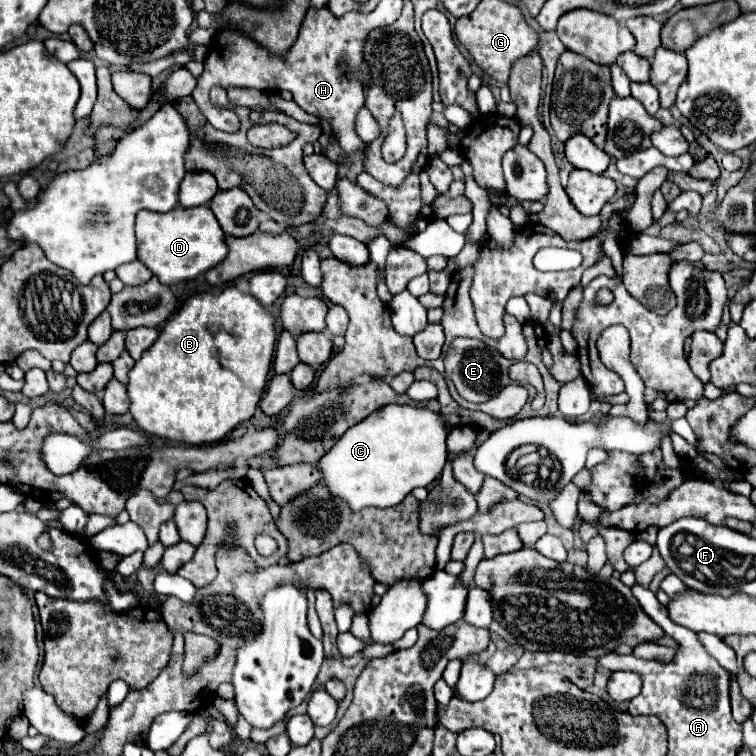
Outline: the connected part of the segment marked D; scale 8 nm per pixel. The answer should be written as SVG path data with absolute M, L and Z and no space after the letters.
M176 206L170 212L158 214L150 210L142 210L136 216L136 238L138 238L138 260L144 262L162 284L178 284L184 280L192 280L198 274L208 272L216 264L220 264L226 254L224 232L214 220L214 214L208 206L182 208Z

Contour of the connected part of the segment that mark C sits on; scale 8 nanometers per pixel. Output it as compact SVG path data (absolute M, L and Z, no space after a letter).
M386 404L362 424L350 428L318 462L318 468L330 494L348 502L354 512L368 506L390 508L400 504L414 488L426 488L440 478L450 456L446 436L448 424L440 412L422 406Z

